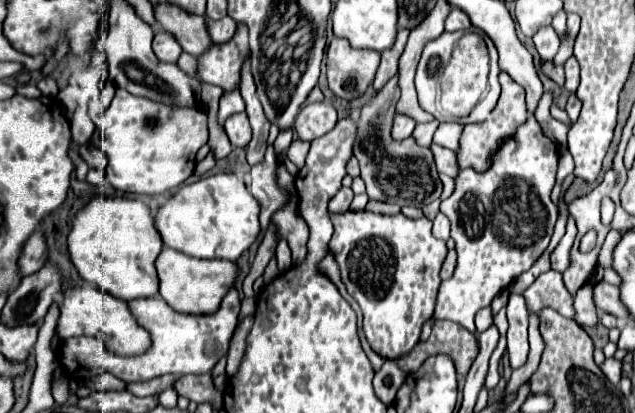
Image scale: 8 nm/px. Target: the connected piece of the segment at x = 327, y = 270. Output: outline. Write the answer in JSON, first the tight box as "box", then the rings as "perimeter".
{"box":[318,254,362,322],"perimeter":[[[328,254],[322,262],[318,265],[318,268],[320,268],[320,272],[324,272],[338,288],[340,288],[340,294],[354,306],[354,310],[356,310],[356,314],[358,314],[358,322],[362,322],[362,316],[360,316],[360,308],[358,308],[358,304],[354,302],[354,298],[350,296],[350,294],[347,292],[346,287],[341,281],[340,277],[340,270],[339,267],[333,257],[333,255]]]}

